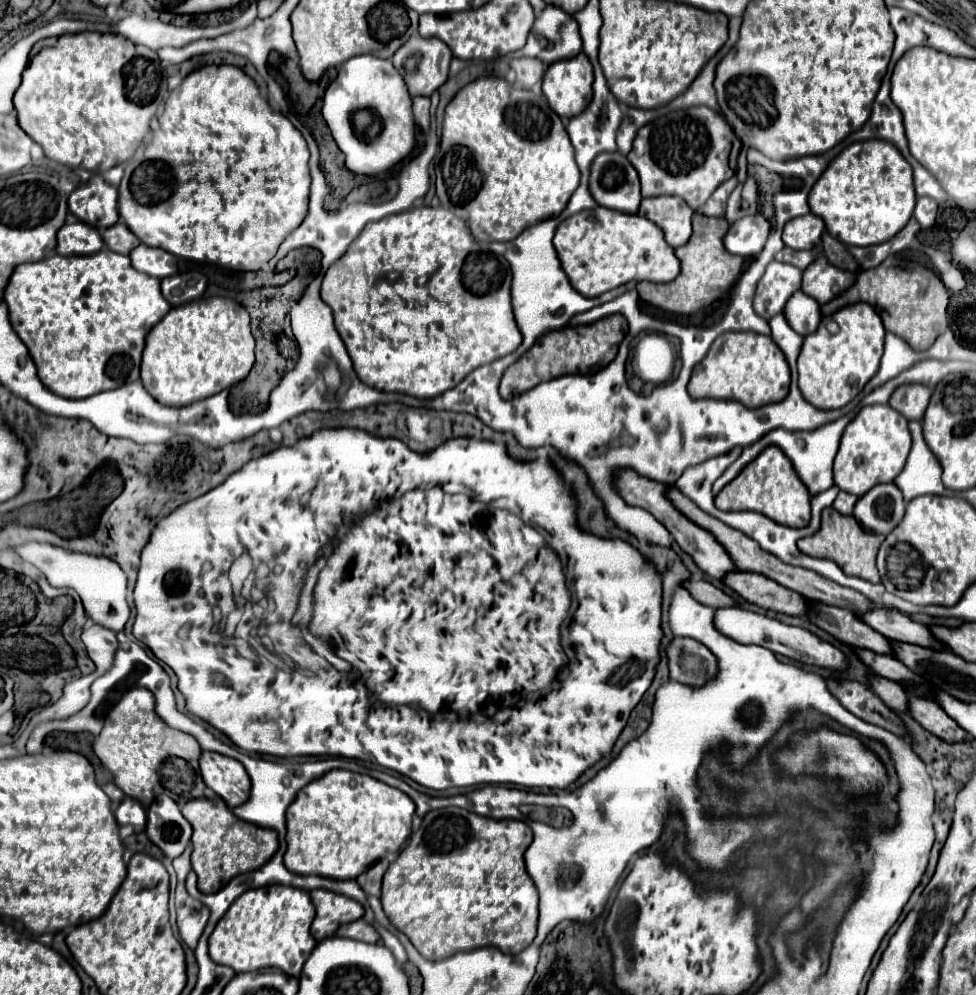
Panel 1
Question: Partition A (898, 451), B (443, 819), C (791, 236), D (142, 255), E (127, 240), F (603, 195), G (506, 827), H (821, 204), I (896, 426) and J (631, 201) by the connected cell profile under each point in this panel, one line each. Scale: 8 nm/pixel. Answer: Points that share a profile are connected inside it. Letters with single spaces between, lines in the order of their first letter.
A I
B G
C
D
E
F J
H

